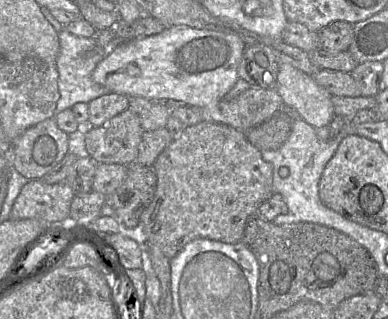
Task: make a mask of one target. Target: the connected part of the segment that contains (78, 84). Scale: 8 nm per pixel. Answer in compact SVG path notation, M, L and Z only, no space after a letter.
M66 28L58 33L60 41L60 53L56 60L56 66L59 73L58 87L59 100L56 106L56 114L71 109L76 103L89 103L102 95L111 93L106 87L103 87L93 80L93 70L98 62L93 60L91 53L97 47L95 37L81 37L73 35Z

